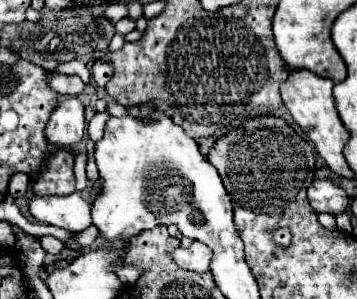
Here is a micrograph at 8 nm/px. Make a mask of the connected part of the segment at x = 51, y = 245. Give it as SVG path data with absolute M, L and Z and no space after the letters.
M41 237L41 245L43 245L43 249L45 249L45 253L51 253L51 255L57 255L65 245L59 241L59 239L55 239L55 237Z

